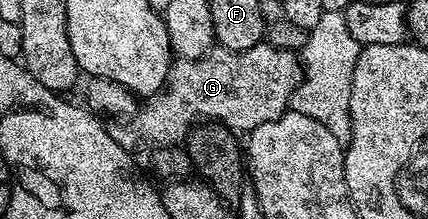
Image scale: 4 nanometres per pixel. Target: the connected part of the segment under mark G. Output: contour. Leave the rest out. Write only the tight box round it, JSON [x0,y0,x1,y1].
[108,42,302,154]

